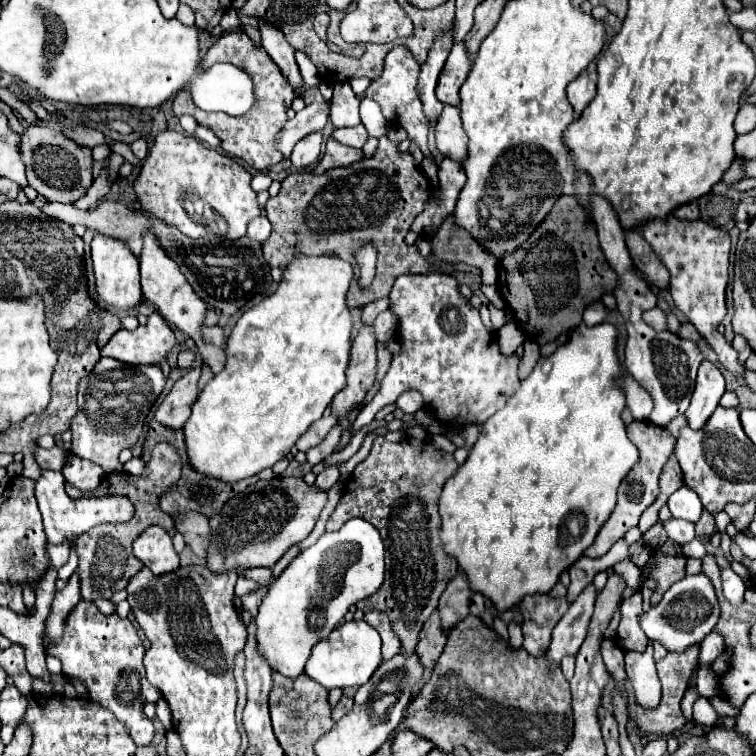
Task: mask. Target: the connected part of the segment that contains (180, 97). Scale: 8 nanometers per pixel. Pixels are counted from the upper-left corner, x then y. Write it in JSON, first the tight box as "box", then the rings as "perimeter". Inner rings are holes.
{"box":[173,32,295,170],"perimeter":[[[225,32],[209,48],[209,52],[203,56],[203,64],[211,66],[217,62],[231,62],[233,66],[245,68],[253,76],[253,84],[257,88],[257,104],[251,108],[251,112],[247,112],[241,118],[233,118],[233,116],[227,116],[223,112],[203,112],[195,104],[191,104],[189,92],[179,92],[175,96],[175,102],[173,102],[175,116],[183,116],[183,114],[193,116],[201,126],[207,126],[215,132],[215,136],[223,144],[223,150],[229,156],[237,156],[257,170],[263,170],[263,168],[277,164],[283,156],[275,150],[273,140],[275,140],[275,134],[285,126],[287,110],[291,108],[291,102],[295,98],[291,84],[281,74],[277,64],[267,56],[267,52],[263,48],[255,48],[255,44],[249,40],[249,36],[245,32]]]}

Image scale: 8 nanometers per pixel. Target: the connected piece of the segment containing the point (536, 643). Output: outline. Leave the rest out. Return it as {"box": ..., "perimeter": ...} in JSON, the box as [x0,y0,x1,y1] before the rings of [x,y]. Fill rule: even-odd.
{"box":[521,594,569,656],"perimeter":[[[533,594],[525,596],[521,602],[523,614],[523,648],[531,656],[543,656],[551,642],[551,632],[561,616],[567,612],[569,600],[551,598],[549,594]]]}

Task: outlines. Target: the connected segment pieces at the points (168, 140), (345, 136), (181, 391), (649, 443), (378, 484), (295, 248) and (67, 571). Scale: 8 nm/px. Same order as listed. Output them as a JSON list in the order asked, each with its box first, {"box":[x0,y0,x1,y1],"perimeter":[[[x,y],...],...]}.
[{"box":[135,130,261,240],"perimeter":[[[167,130],[155,138],[143,162],[135,178],[135,194],[147,212],[175,224],[189,238],[237,240],[245,236],[247,224],[261,214],[249,182],[251,174],[233,158],[205,148],[193,136]]]},{"box":[333,124,369,148],"perimeter":[[[359,124],[359,126],[355,126],[355,128],[333,130],[333,138],[335,138],[337,142],[341,142],[341,144],[347,144],[347,146],[353,146],[353,148],[361,148],[361,146],[367,142],[369,134],[367,134],[365,126]]]},{"box":[155,366,201,430],"perimeter":[[[201,366],[189,368],[189,372],[183,378],[179,378],[173,384],[171,392],[165,396],[163,404],[155,412],[155,420],[173,430],[183,428],[183,424],[191,416],[191,404],[199,396],[199,390],[197,390],[199,378],[201,378]]]},{"box":[585,422,675,558],"perimeter":[[[631,422],[627,426],[627,434],[629,434],[629,440],[639,450],[639,462],[635,464],[635,468],[631,468],[631,472],[623,478],[623,482],[619,486],[619,498],[617,498],[617,506],[613,510],[613,516],[599,530],[593,546],[585,550],[585,556],[589,556],[589,558],[599,558],[599,556],[607,554],[607,550],[617,540],[621,540],[629,528],[637,526],[639,516],[643,514],[643,510],[649,508],[659,496],[659,476],[661,476],[661,470],[667,464],[673,448],[675,448],[673,434],[667,428],[659,428],[651,422]]]},{"box":[327,436,459,654],"perimeter":[[[377,436],[369,456],[355,466],[351,482],[347,482],[339,504],[327,520],[329,530],[339,530],[349,518],[363,518],[379,530],[385,542],[385,582],[375,594],[359,600],[357,608],[361,612],[387,612],[407,654],[415,650],[423,622],[437,608],[443,588],[459,568],[457,560],[443,552],[439,538],[441,516],[437,512],[439,492],[457,468],[459,464],[453,460],[453,454],[429,442],[415,438],[389,442]]]},{"box":[263,136,439,308],"perimeter":[[[381,136],[377,152],[371,158],[323,174],[291,172],[281,182],[281,192],[265,206],[273,232],[263,242],[263,258],[269,268],[285,268],[283,264],[287,264],[295,252],[337,254],[339,258],[349,260],[359,276],[355,252],[363,248],[363,244],[373,244],[377,248],[377,274],[373,284],[367,288],[353,284],[353,290],[347,294],[349,308],[361,308],[389,296],[393,282],[401,274],[439,272],[419,254],[415,244],[409,246],[405,242],[405,236],[415,216],[425,208],[429,194],[431,184],[415,158],[409,152],[399,152],[393,140]]]},{"box":[59,544,79,580],"perimeter":[[[73,544],[69,562],[67,562],[65,566],[61,566],[61,568],[59,568],[59,578],[63,578],[63,580],[67,580],[67,578],[70,578],[73,574],[73,570],[77,568],[77,562],[79,562],[79,556],[77,556],[77,548],[75,548],[75,544]]]}]

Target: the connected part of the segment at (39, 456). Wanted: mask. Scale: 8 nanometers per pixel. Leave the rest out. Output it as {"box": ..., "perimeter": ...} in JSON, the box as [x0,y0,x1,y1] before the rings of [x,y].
{"box":[35,448,67,472],"perimeter":[[[37,448],[35,450],[35,460],[39,462],[39,466],[43,470],[55,470],[55,472],[61,472],[63,466],[67,464],[67,450],[65,448],[51,448],[51,450],[43,450],[43,448]]]}

